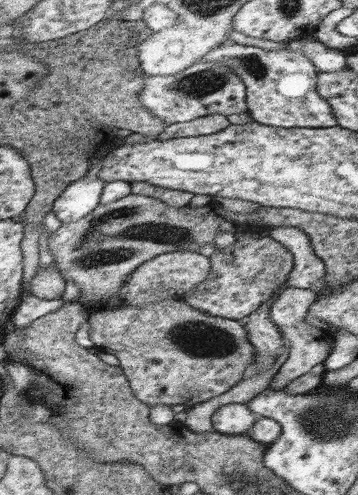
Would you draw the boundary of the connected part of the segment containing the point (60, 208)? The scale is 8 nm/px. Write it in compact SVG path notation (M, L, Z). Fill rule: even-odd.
M91 176L77 180L55 203L55 213L65 223L83 220L102 205L107 184L99 176L95 180Z

